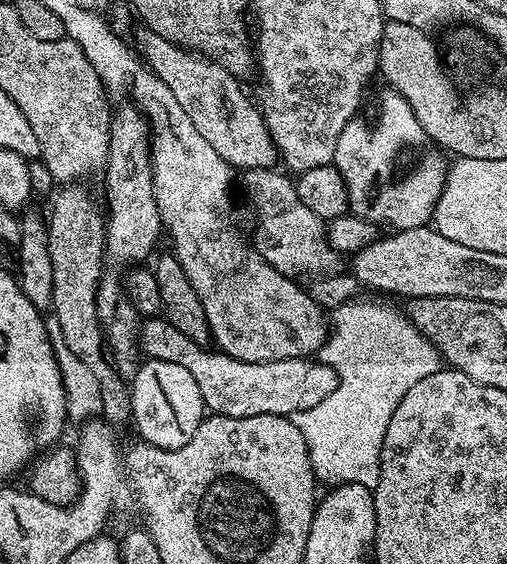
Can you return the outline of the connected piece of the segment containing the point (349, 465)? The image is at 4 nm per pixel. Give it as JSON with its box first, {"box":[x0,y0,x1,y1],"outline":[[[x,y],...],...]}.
{"box":[292,300,440,491],"outline":[[[355,300],[347,309],[338,307],[333,310],[332,328],[320,350],[322,364],[331,365],[338,376],[336,391],[332,391],[332,395],[328,395],[328,399],[316,407],[293,414],[292,420],[296,427],[300,427],[300,435],[304,435],[314,476],[321,484],[323,481],[326,487],[333,487],[344,483],[360,483],[373,491],[380,479],[382,444],[388,431],[388,419],[392,419],[392,411],[400,407],[400,399],[408,395],[411,387],[416,387],[420,379],[437,371],[440,354],[433,343],[413,325],[398,325],[398,313],[392,306],[382,301],[362,300]]]}

